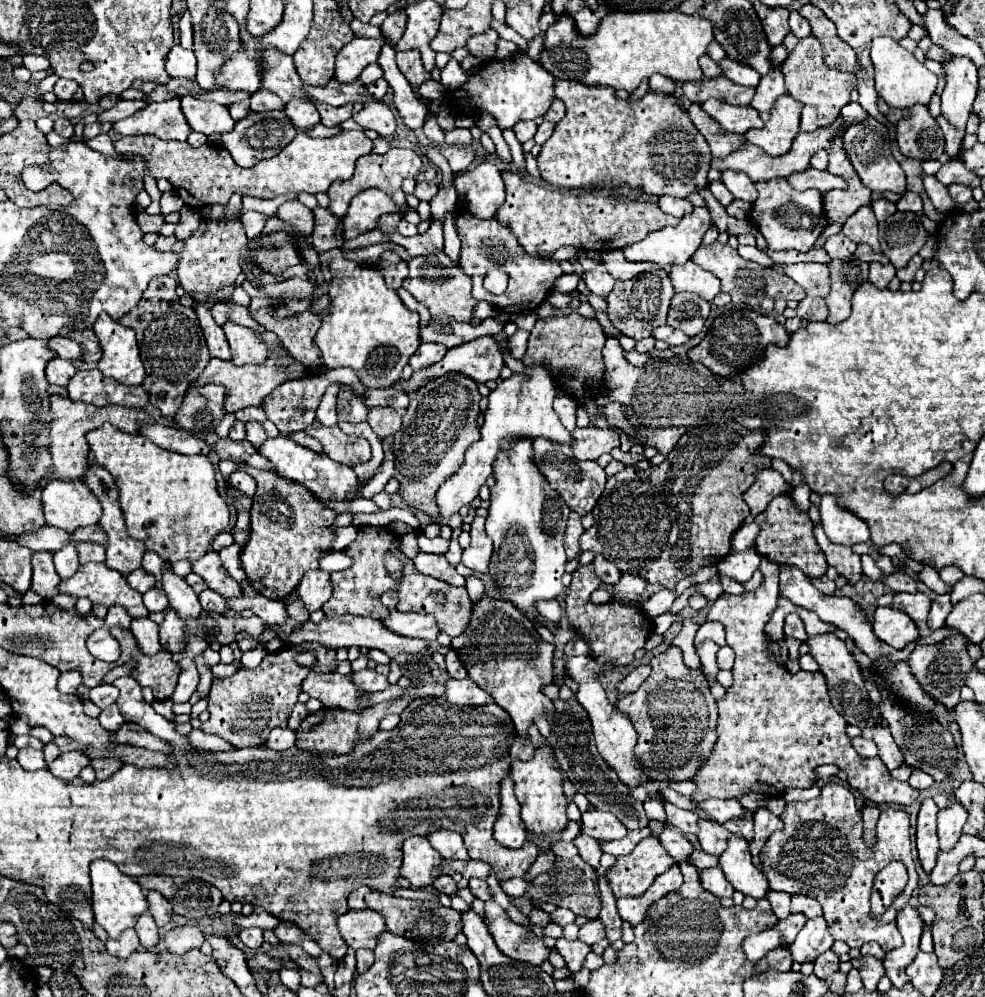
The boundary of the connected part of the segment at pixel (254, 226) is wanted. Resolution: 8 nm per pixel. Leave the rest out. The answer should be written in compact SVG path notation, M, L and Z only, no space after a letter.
M245 211L245 213L243 213L243 225L245 225L247 237L249 237L249 239L259 237L261 231L263 231L263 227L265 227L265 221L267 221L269 217L271 217L271 215L265 215L265 213Z

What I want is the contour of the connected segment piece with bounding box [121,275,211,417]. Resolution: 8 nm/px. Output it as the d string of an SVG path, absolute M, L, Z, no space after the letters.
M167 275L155 277L149 283L149 289L143 293L139 305L121 319L121 325L131 327L137 333L143 365L147 371L143 387L149 395L149 401L163 413L163 417L173 417L173 413L177 413L187 387L199 377L211 359L197 321L197 313L191 307L183 307L179 303L175 289L175 279Z

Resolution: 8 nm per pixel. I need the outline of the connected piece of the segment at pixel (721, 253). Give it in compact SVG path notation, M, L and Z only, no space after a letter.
M715 241L711 245L701 245L691 259L699 267L703 267L703 269L711 271L713 275L717 275L719 281L721 281L723 293L731 295L733 303L737 303L741 307L755 309L755 307L759 307L759 303L765 297L771 297L771 299L793 299L793 301L805 299L803 287L799 287L793 279L785 277L783 273L773 271L771 267L763 267L763 265L759 265L755 261L745 261L735 249L731 249L729 245L721 245L719 241Z

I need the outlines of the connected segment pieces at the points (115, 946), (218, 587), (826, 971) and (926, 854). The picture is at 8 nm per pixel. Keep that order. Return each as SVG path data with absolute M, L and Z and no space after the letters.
M125 929L123 935L115 941L115 939L107 939L107 951L115 957L129 957L131 953L135 953L139 949L139 937L135 933L135 929Z
M207 551L205 557L193 561L193 573L201 575L207 581L207 585L223 597L239 597L241 595L237 581L227 573L227 569L223 567L223 563L215 551Z
M825 951L815 961L815 975L821 977L821 979L827 979L837 969L839 969L839 957L833 951Z
M925 799L917 819L917 851L919 861L925 873L931 873L939 855L939 841L937 841L937 813L939 807L933 799Z

